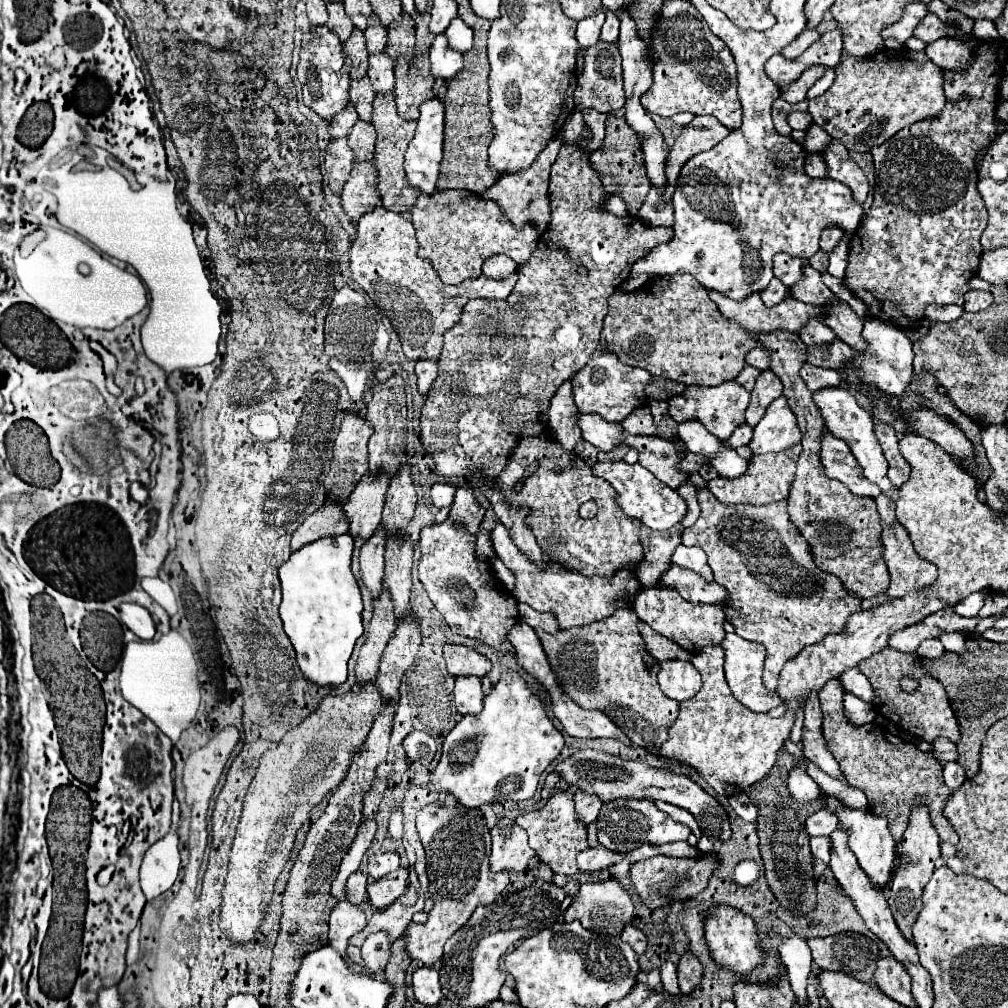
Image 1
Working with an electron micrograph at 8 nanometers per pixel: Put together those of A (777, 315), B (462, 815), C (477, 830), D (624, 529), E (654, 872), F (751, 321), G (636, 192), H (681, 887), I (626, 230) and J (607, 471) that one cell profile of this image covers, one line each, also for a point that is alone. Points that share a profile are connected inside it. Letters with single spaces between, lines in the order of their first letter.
A F
B C
D
E H
G
I
J

